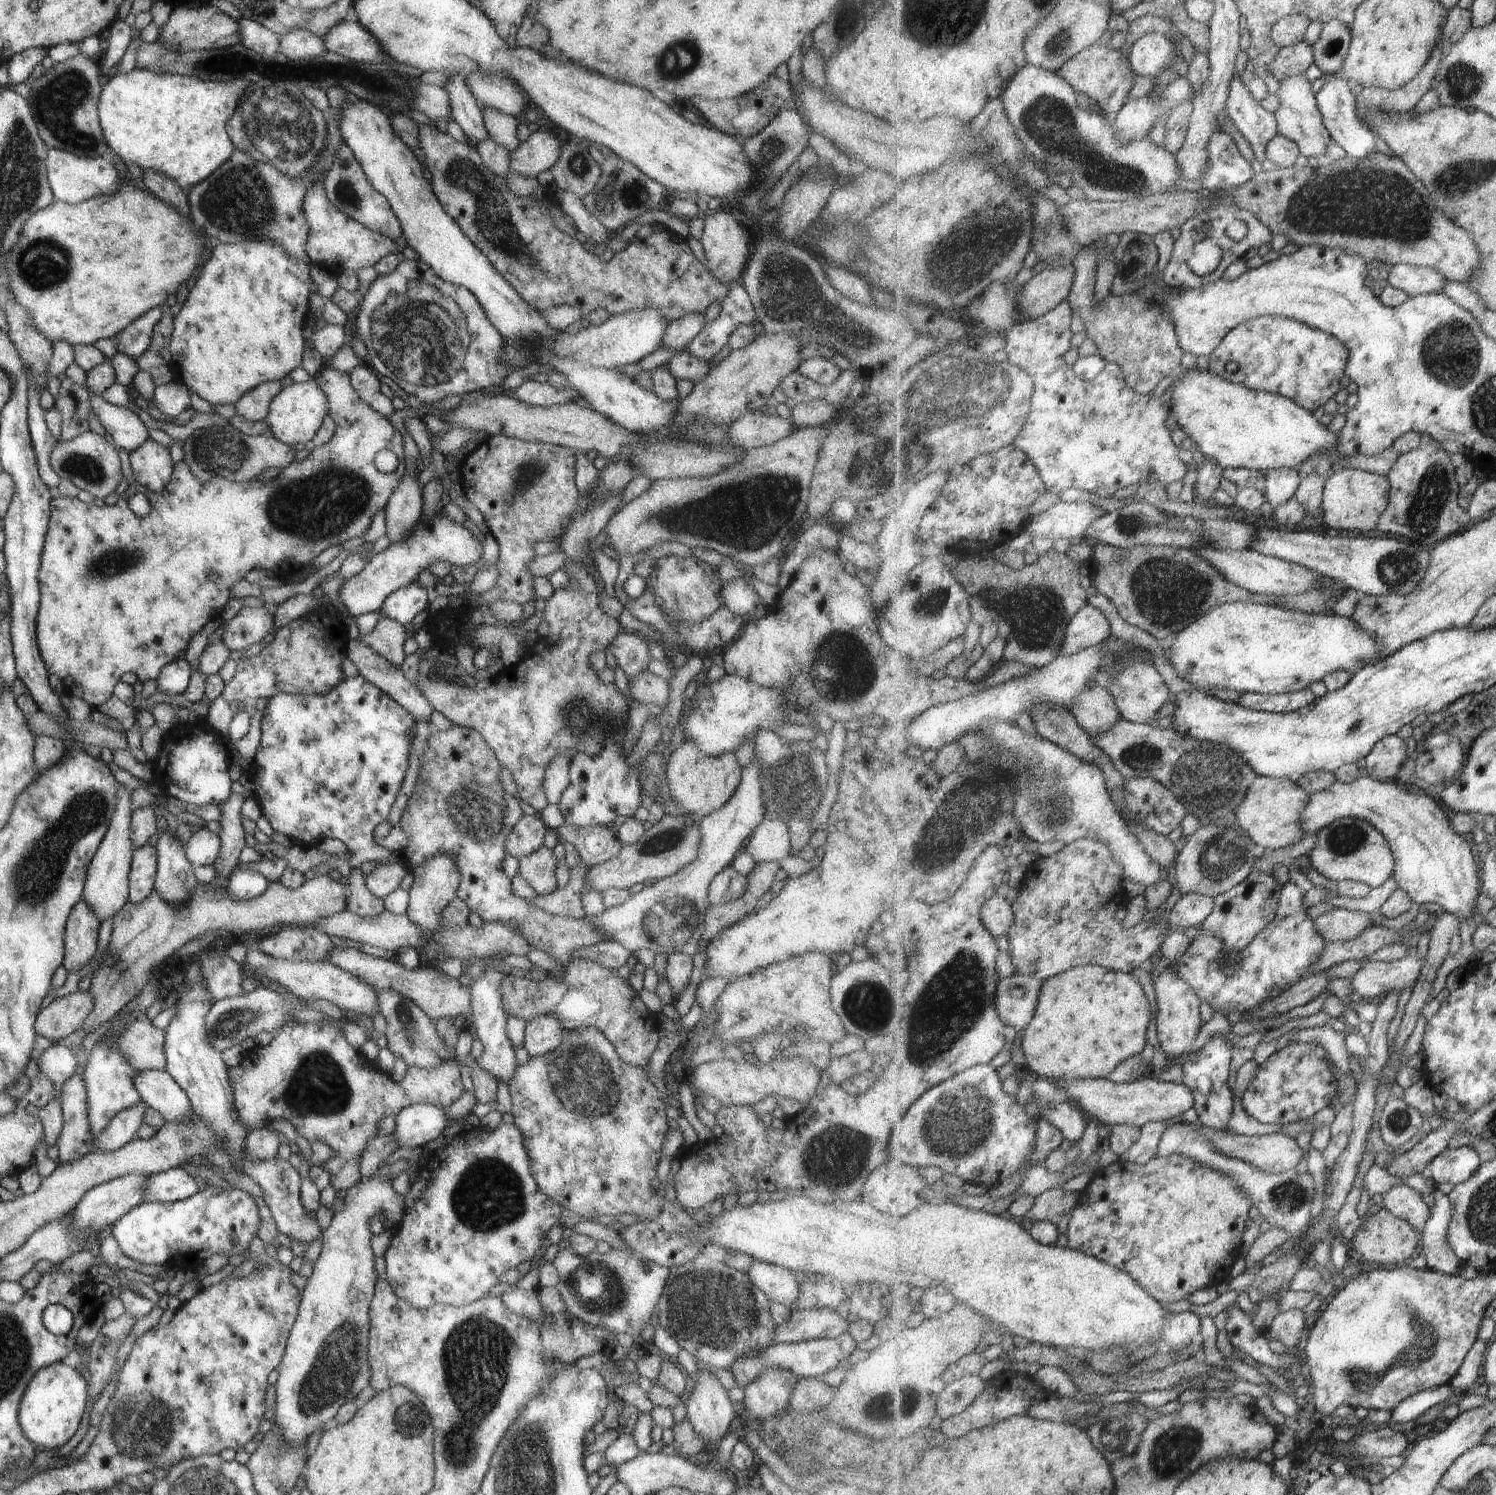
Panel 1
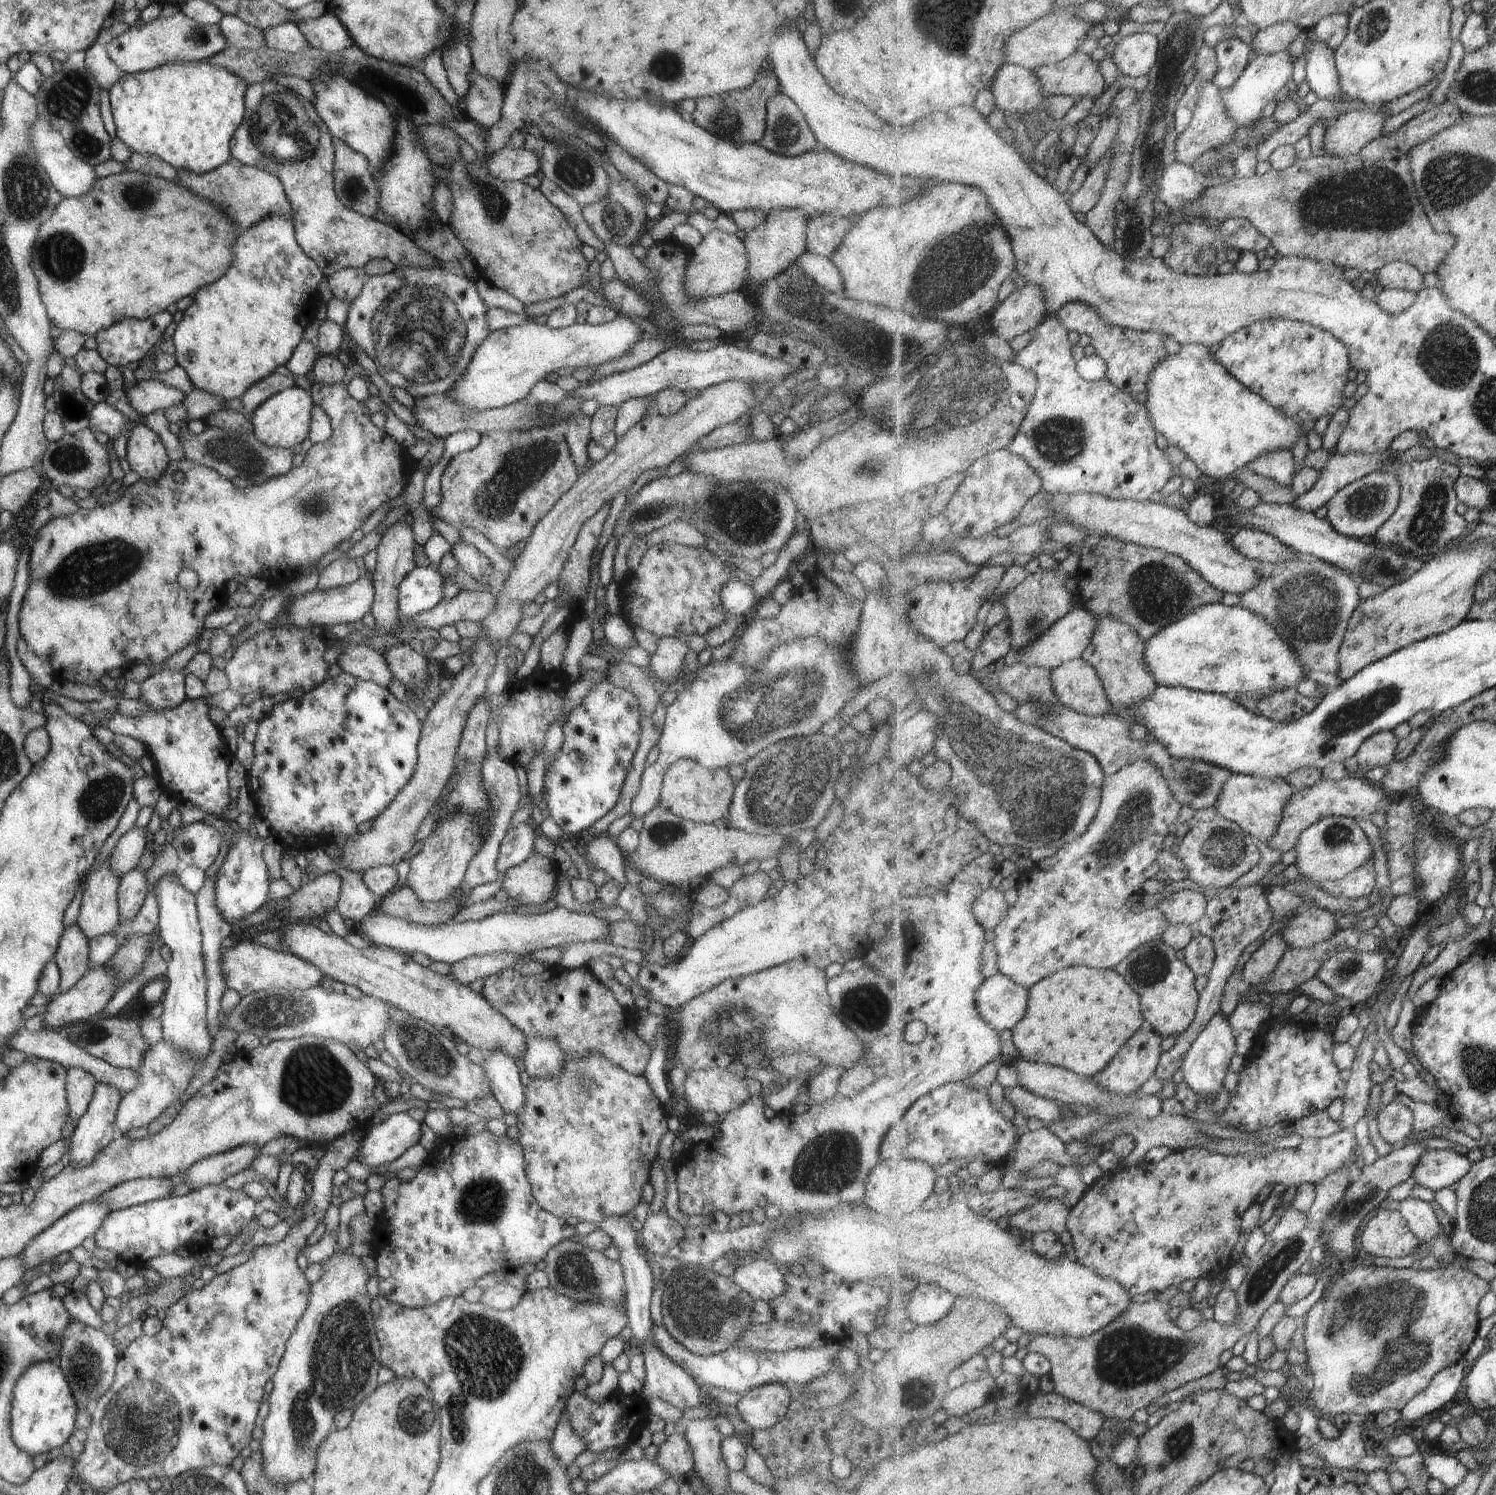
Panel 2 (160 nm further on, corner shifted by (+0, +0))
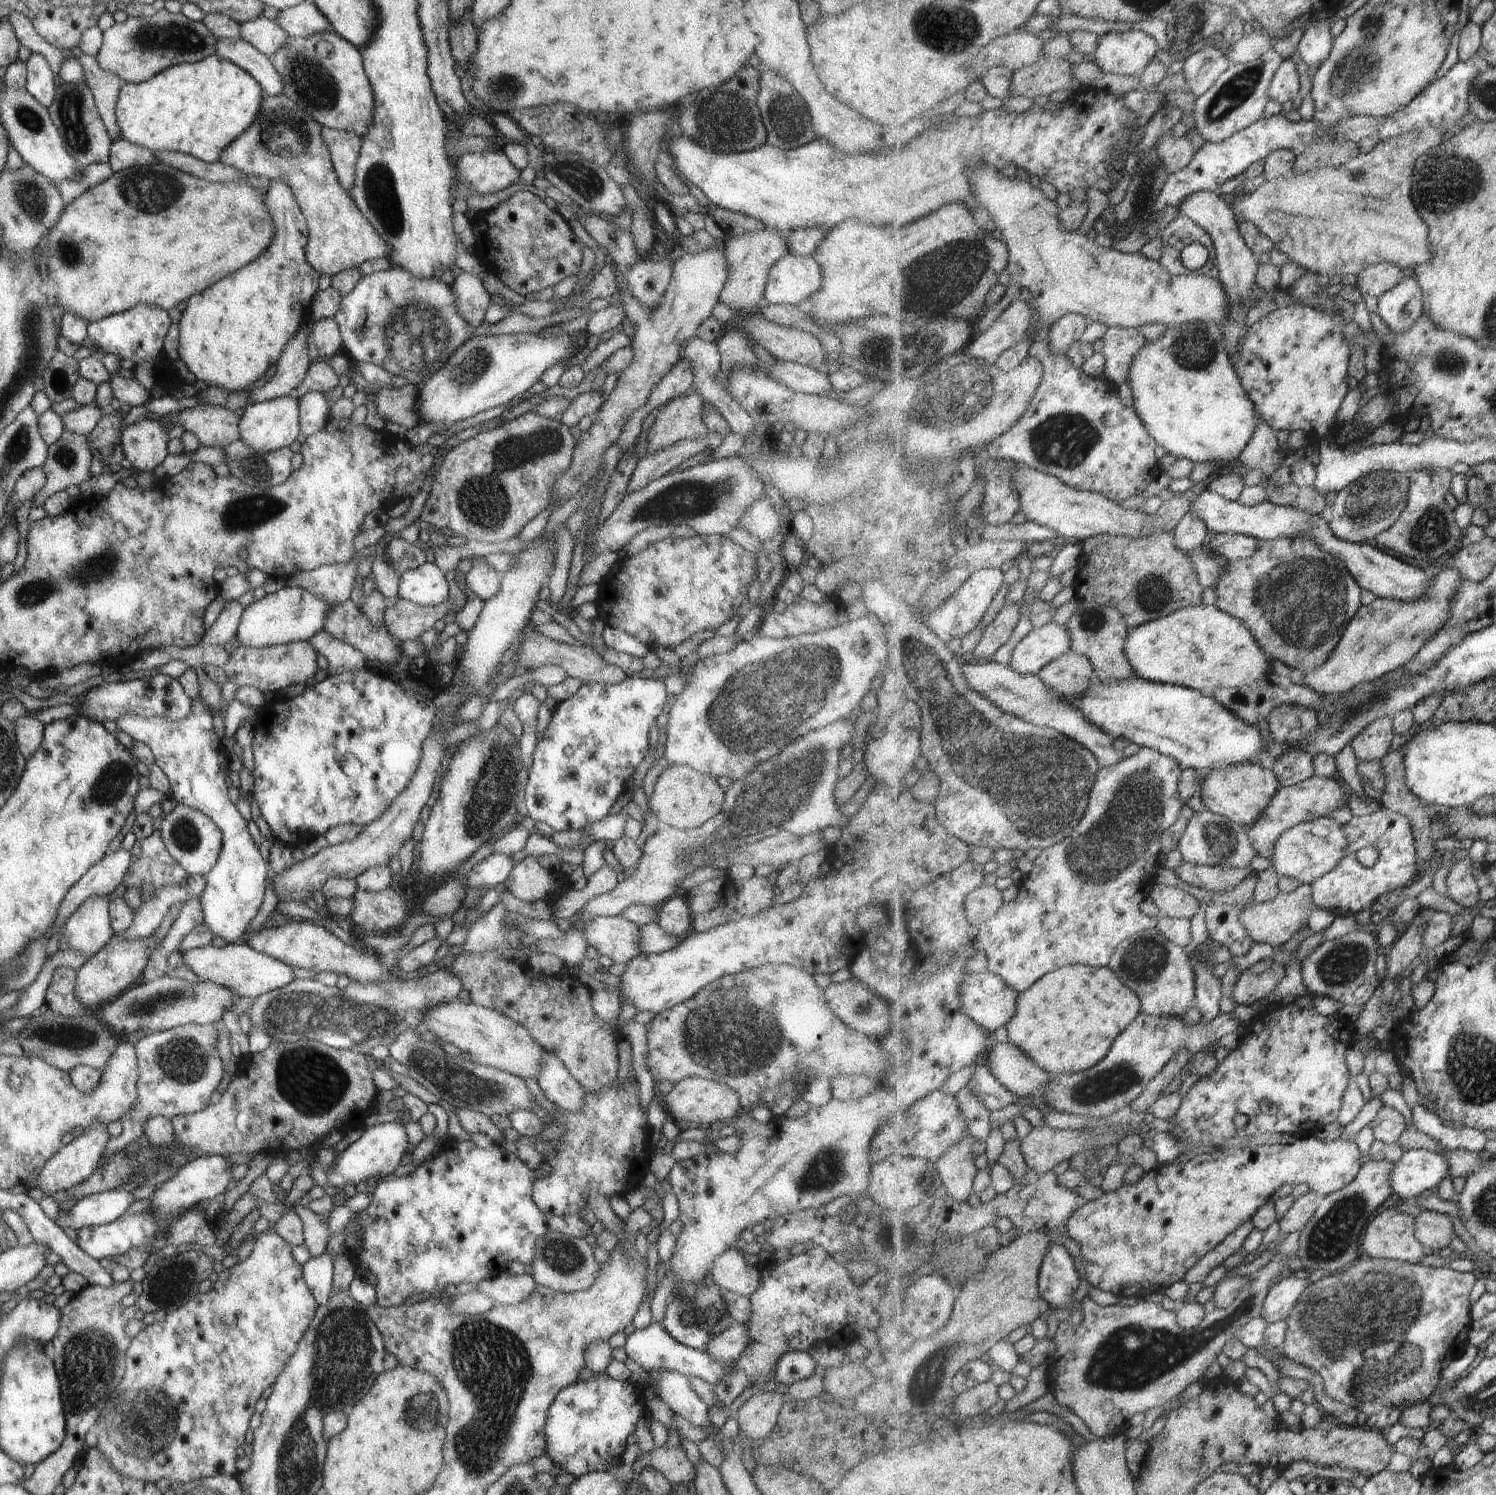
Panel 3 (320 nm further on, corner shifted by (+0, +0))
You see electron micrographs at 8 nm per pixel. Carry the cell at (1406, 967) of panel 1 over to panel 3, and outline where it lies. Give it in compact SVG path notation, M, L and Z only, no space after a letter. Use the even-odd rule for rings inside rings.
M1357 932L1344 938L1325 941L1302 962L1302 980L1310 992L1334 999L1340 1004L1365 1007L1380 986L1375 970L1377 956L1381 953L1376 932Z

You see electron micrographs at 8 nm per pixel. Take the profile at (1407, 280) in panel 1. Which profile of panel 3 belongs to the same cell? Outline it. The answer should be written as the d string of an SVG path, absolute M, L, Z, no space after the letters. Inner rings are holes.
M1377 263L1364 268L1358 275L1355 287L1361 294L1369 294L1379 298L1384 292L1390 291L1406 277L1402 268L1393 263Z

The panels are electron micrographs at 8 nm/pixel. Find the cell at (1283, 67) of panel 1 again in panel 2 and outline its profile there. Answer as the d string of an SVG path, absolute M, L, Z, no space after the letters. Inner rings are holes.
M1286 51L1259 55L1249 61L1248 67L1239 75L1232 87L1220 88L1223 104L1238 127L1247 127L1263 116L1265 107L1275 101L1279 90L1293 78L1293 60Z

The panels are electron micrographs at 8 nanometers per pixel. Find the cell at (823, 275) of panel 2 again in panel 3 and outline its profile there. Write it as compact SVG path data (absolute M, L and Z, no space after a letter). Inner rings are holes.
M789 254L767 272L763 296L769 305L799 305L821 286L821 268L810 256Z

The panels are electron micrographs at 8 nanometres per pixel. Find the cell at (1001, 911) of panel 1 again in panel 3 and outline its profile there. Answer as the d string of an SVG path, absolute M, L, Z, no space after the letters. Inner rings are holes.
M983 883L966 896L966 915L971 924L979 928L986 920L993 918L1003 906L1003 892L994 885Z

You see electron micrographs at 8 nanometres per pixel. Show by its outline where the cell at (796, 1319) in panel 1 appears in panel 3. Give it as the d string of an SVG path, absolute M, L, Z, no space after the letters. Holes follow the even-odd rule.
M734 1324L723 1330L719 1336L707 1340L705 1353L715 1358L717 1362L732 1362L751 1344L747 1328L741 1324Z

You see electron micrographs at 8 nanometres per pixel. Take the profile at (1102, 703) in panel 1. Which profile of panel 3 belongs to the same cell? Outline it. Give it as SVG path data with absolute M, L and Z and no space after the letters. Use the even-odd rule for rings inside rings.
M1074 651L1047 664L1038 673L1046 686L1054 689L1065 699L1083 696L1091 688L1091 681L1095 675L1091 662Z

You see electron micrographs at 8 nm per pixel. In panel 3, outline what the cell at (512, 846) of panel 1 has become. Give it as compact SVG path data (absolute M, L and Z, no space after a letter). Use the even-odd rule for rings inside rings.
M493 852L467 872L464 889L466 891L469 888L486 889L498 883L503 883L514 864L511 856Z

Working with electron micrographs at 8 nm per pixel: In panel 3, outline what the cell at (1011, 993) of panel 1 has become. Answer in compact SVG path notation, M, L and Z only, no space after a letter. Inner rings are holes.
M984 973L967 974L961 988L962 1011L992 1035L1016 1015L1020 992L1000 976Z

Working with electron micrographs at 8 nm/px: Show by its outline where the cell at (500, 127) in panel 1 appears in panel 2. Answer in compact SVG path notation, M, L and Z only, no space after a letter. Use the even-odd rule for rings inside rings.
M473 70L468 72L467 78L470 85L464 94L461 110L467 119L487 130L499 120L504 85Z

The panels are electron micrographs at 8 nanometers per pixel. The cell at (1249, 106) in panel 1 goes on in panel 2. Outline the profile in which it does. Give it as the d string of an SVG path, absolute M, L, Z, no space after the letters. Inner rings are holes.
M1227 37L1215 46L1219 70L1213 82L1219 88L1232 87L1248 67L1252 48L1238 37Z

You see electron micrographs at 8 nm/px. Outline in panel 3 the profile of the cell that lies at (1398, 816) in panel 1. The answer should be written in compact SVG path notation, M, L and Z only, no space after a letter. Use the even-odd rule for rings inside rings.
M1318 775L1293 787L1281 787L1278 795L1271 800L1267 812L1263 812L1263 818L1247 828L1247 836L1251 838L1251 844L1258 849L1260 856L1271 859L1275 854L1279 836L1283 836L1289 828L1321 817L1329 817L1331 812L1348 806L1348 791L1350 790L1340 778L1322 778Z

